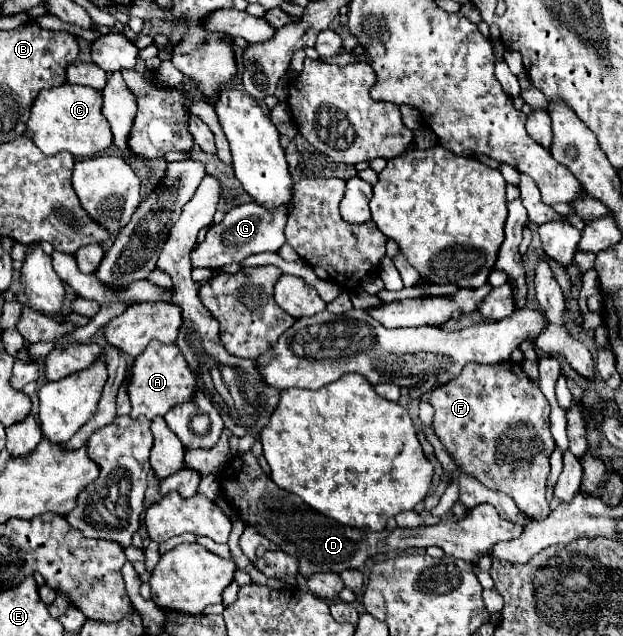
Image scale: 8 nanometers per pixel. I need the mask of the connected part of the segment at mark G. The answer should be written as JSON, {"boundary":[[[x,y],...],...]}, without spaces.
{"boundary":[[[245,203],[233,207],[219,225],[211,225],[207,231],[205,241],[191,253],[193,267],[223,267],[229,263],[239,263],[249,255],[263,253],[263,251],[279,251],[285,243],[285,229],[287,223],[287,207],[279,207],[275,211],[265,209],[259,203]]]}

